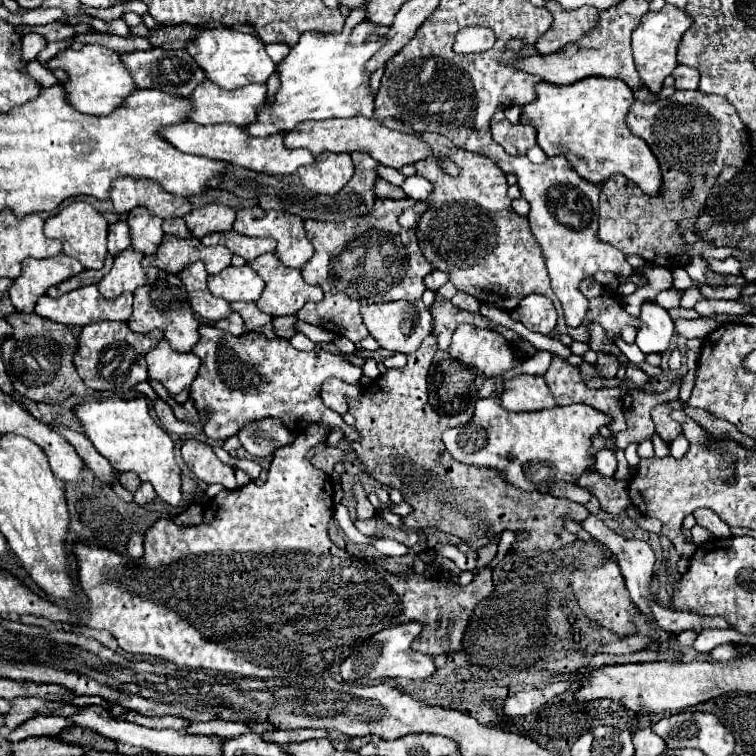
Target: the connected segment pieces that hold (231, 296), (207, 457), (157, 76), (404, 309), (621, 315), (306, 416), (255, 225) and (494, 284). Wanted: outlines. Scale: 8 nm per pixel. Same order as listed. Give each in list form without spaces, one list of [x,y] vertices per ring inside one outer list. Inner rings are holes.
[[[250,265],[228,267],[218,275],[208,277],[208,289],[214,297],[226,301],[256,301],[264,289],[264,281],[256,275]]]
[[[188,439],[182,445],[182,459],[186,467],[196,475],[196,479],[206,485],[220,483],[226,489],[236,489],[236,477],[232,467],[224,465],[212,451],[210,445],[200,443],[196,439]]]
[[[152,47],[148,51],[120,53],[120,61],[124,61],[126,69],[132,73],[136,89],[160,89],[176,97],[188,97],[194,91],[194,87],[206,79],[204,71],[194,63],[194,59],[184,49],[174,51],[174,49]]]
[[[392,301],[380,305],[364,305],[364,309],[360,309],[360,315],[376,343],[382,349],[394,353],[414,353],[424,341],[424,337],[428,337],[432,331],[432,315],[422,301]]]
[[[584,279],[582,287],[584,287],[582,289],[584,295],[588,299],[592,299],[590,301],[590,309],[586,313],[586,321],[600,323],[606,329],[610,339],[614,339],[624,325],[640,327],[640,321],[630,317],[622,309],[622,305],[616,301],[616,297],[606,297],[606,289],[600,283],[596,283],[594,279]]]
[[[200,325],[200,339],[192,351],[202,359],[200,371],[190,387],[190,399],[198,411],[208,411],[204,433],[210,439],[236,435],[248,421],[264,417],[280,419],[294,433],[302,433],[310,423],[332,423],[334,413],[322,403],[318,389],[332,377],[340,375],[346,383],[358,383],[362,369],[352,365],[344,355],[330,351],[298,351],[286,339],[272,341],[260,333],[234,337],[222,329]],[[224,349],[224,357],[220,355]]]
[[[250,207],[250,209],[240,209],[238,217],[234,221],[234,231],[248,235],[248,237],[272,237],[276,239],[276,257],[280,259],[280,263],[284,263],[286,267],[294,267],[300,269],[310,257],[312,257],[312,243],[306,237],[304,231],[304,221],[292,213],[286,211],[264,211],[260,207]]]
[[[384,119],[384,123],[390,129],[400,129],[402,133],[412,133],[414,137],[428,141],[430,149],[436,153],[414,165],[416,175],[428,179],[434,185],[428,197],[428,209],[416,225],[418,245],[430,265],[446,273],[458,291],[470,293],[480,303],[496,305],[506,311],[514,311],[518,303],[530,293],[546,295],[554,301],[558,311],[556,331],[568,333],[574,341],[588,341],[588,325],[576,329],[566,325],[560,301],[554,299],[542,251],[530,231],[528,219],[520,217],[510,207],[510,197],[506,195],[508,183],[502,169],[496,167],[488,157],[450,145],[450,141],[438,133],[416,133],[410,125],[404,125],[396,119]],[[440,155],[448,157],[460,167],[458,177],[450,177],[438,167]]]

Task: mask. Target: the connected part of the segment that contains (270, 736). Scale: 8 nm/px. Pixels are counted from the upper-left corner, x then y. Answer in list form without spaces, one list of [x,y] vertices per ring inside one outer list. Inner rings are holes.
[[[274,729],[262,735],[266,741],[286,745],[286,743],[298,743],[298,741],[308,741],[308,739],[320,739],[320,737],[330,737],[326,729]]]

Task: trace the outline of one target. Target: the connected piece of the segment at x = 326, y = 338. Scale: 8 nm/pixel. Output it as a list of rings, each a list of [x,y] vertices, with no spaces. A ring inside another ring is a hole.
[[[300,319],[296,321],[296,333],[302,333],[302,335],[306,335],[308,339],[312,339],[316,343],[330,343],[334,339],[334,335],[330,331],[322,329],[318,325],[310,325],[306,321],[300,321]]]

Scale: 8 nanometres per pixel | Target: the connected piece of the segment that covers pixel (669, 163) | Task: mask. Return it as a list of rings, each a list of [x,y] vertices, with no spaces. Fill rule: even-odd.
[[[676,91],[668,99],[640,101],[630,105],[626,115],[628,129],[644,139],[656,155],[662,171],[662,189],[656,197],[644,195],[626,177],[610,177],[600,191],[600,239],[620,249],[624,255],[638,255],[650,265],[678,269],[692,257],[726,259],[734,253],[730,247],[714,249],[694,233],[694,223],[704,209],[710,189],[726,165],[744,165],[750,157],[744,147],[748,129],[736,109],[720,95],[696,91]]]

